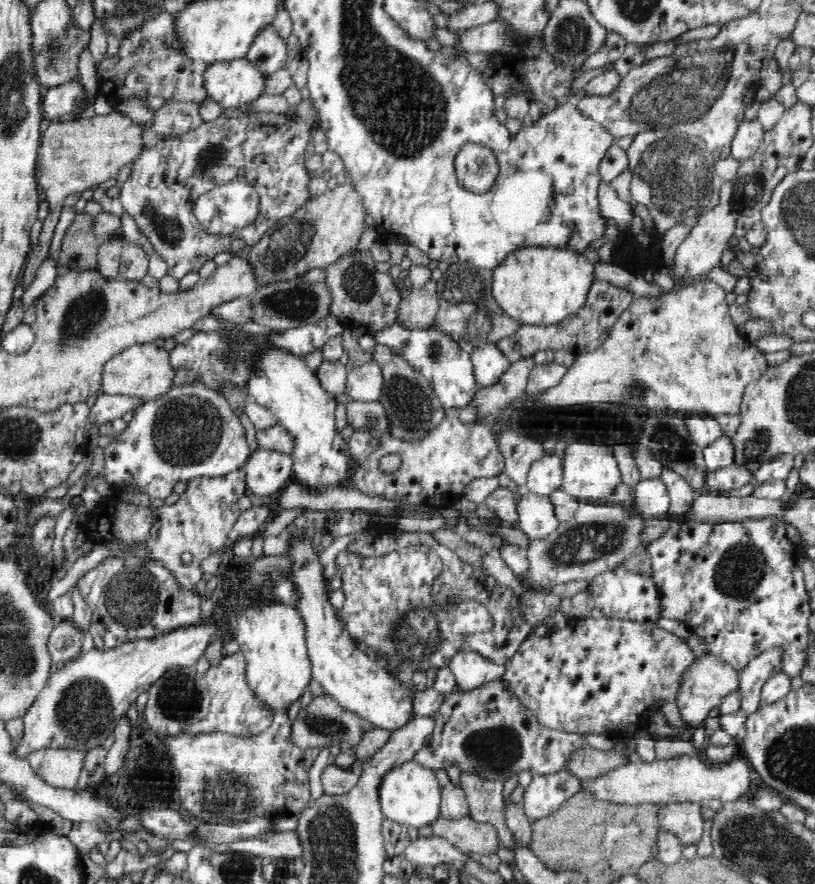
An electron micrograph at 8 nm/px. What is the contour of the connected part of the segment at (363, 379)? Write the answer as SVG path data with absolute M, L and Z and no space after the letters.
M373 360L348 372L346 394L354 401L376 402L382 396L383 386L382 367Z

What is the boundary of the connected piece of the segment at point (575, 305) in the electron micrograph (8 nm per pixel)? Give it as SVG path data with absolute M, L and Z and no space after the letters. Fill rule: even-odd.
M522 248L493 270L492 294L506 314L523 325L558 324L586 304L596 280L595 266L590 258L569 249Z

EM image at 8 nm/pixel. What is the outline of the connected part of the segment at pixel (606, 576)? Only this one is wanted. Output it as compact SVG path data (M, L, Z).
M624 566L604 572L595 576L588 584L588 590L594 595L596 606L608 616L608 618L622 618L622 620L631 620L639 623L656 623L662 618L662 596L658 592L658 585L654 581L652 574L645 575L640 571L631 572Z

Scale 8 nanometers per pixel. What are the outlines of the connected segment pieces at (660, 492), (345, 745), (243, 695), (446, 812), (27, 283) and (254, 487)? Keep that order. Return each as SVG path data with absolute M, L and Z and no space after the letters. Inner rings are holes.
M661 478L642 479L632 495L631 508L642 518L662 518L669 511L670 495Z
M328 694L326 697L316 697L298 713L298 718L293 722L293 737L295 744L303 750L306 748L323 749L336 744L340 745L342 752L352 753L358 749L362 734L373 730L372 725L358 719L353 713L340 708L338 703Z
M240 651L222 657L216 666L211 665L208 672L204 674L204 678L211 695L211 710L205 720L189 728L190 735L226 733L251 739L252 736L270 727L274 715L263 707L250 691L246 683L245 656Z
M446 770L434 773L442 787L441 816L448 821L469 817L468 799L462 788L452 783Z
M116 108L110 110L108 114L96 114L92 118L72 117L69 121L49 122L41 130L41 144L38 150L38 166L36 171L36 182L40 190L42 200L50 203L50 214L44 218L42 233L39 239L38 249L30 252L27 262L20 275L22 288L28 290L36 279L36 274L48 254L54 230L59 222L59 217L64 206L65 199L76 192L82 193L87 188L93 187L106 180L112 180L120 172L122 166L130 166L135 160L140 158L144 151L144 129L142 124L132 122L126 113L119 113Z
M256 449L243 468L247 489L259 497L273 499L293 480L290 455L272 449Z

